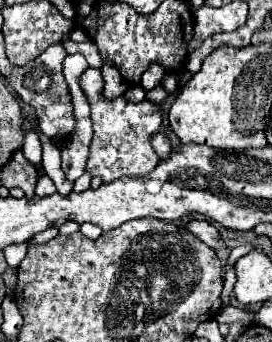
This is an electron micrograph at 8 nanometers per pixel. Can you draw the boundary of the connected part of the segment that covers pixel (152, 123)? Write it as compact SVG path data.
M87 68L79 86L91 104L91 120L93 120L93 140L87 162L87 172L93 176L101 176L103 182L117 180L119 176L145 176L159 162L157 152L151 146L151 136L159 132L163 124L163 108L151 100L129 102L125 96L107 100L103 98L103 76L97 68Z

